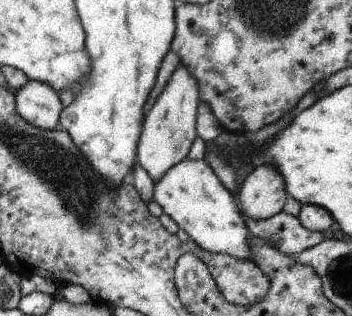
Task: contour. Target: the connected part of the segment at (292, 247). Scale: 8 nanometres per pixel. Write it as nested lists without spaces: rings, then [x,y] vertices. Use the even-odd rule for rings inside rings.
[[[284,211],[266,220],[256,220],[247,216],[243,219],[253,236],[265,238],[284,254],[293,254],[297,257],[301,252],[325,240],[323,232],[308,230],[301,225],[297,216]]]

